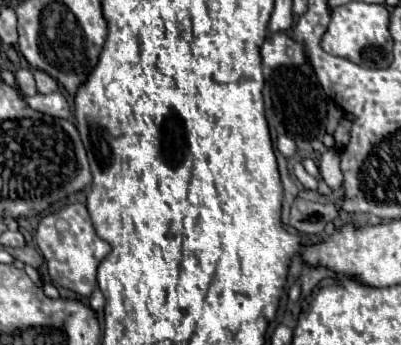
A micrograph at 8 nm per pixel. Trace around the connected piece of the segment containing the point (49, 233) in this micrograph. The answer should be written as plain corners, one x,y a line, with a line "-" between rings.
81,202
61,206
59,212
43,216
43,220
37,226
37,246
47,262
51,282
85,298
89,298
97,288
97,266
111,250
111,246
95,234
89,212

